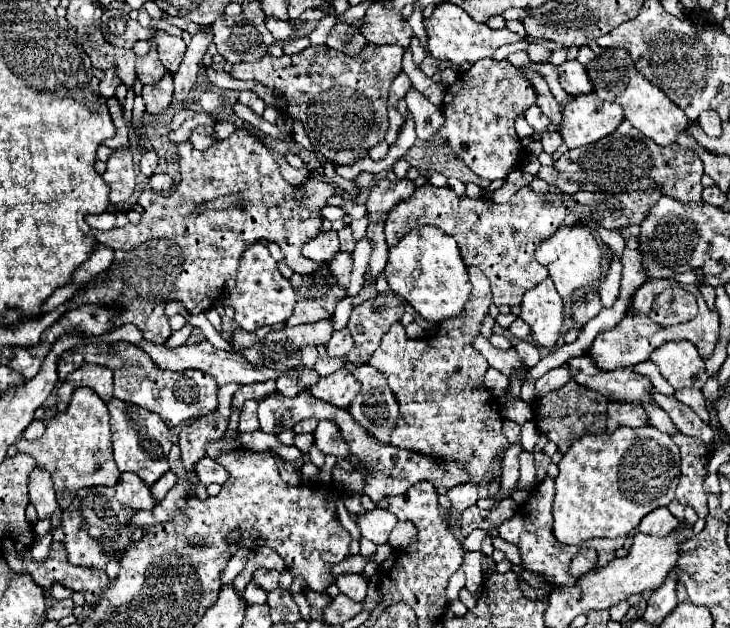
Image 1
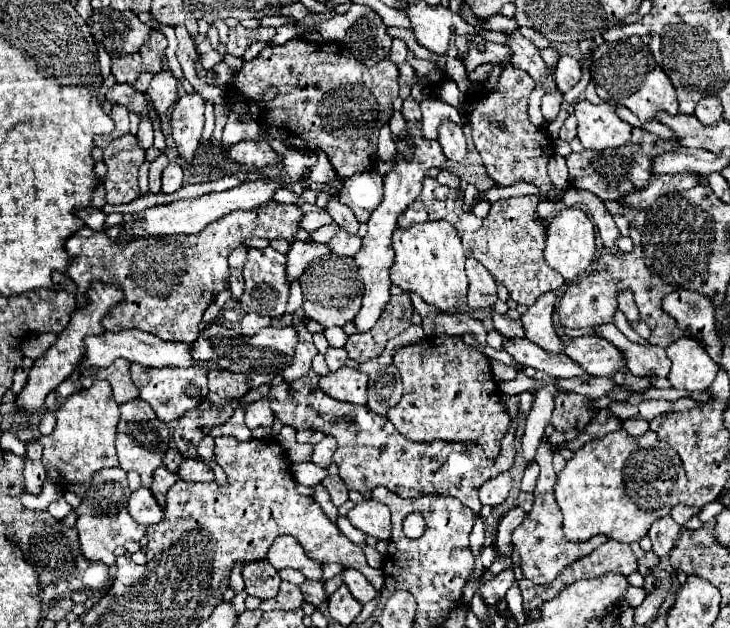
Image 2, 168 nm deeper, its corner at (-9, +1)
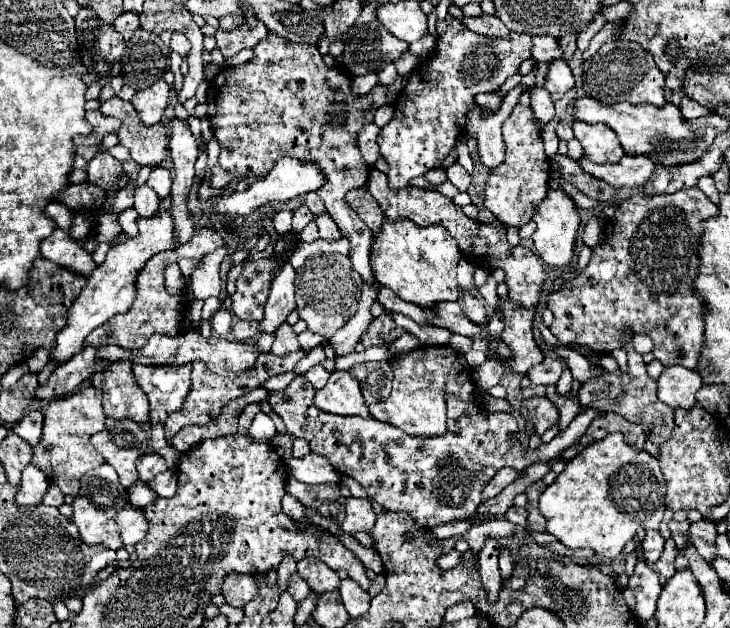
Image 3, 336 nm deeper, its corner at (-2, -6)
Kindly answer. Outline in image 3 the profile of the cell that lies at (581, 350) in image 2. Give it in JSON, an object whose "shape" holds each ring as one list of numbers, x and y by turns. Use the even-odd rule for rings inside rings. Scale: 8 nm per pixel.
{"shape":[[545,357,541,365,527,371,527,377,535,385,555,385,565,369,567,369,567,363,561,361,559,357]]}

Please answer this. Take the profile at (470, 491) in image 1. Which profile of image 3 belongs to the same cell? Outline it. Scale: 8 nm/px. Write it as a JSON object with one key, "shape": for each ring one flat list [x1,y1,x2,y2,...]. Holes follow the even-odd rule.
{"shape":[[503,469,503,471,497,471,495,477,487,483,487,487,483,489,483,495,481,495,481,501,485,503,485,499,491,499,495,495,499,495,509,483,513,483,517,477,521,475,521,471,515,471,515,469]]}

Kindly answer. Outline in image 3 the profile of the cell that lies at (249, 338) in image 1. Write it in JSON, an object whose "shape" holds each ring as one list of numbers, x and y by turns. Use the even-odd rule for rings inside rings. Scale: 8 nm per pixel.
{"shape":[[237,321,231,329,233,337,237,341,247,341,247,339,253,339,257,337,261,331,259,331,259,323,257,321]]}

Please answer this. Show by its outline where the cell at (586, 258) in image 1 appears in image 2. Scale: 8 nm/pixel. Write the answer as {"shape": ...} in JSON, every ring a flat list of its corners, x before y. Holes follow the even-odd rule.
{"shape":[[564,208,560,210,548,224,546,230,546,248,544,258,546,262,558,270,566,282,574,282,582,272,588,270,588,266,594,260,596,252,596,236,594,236,594,224,590,216,580,208]]}

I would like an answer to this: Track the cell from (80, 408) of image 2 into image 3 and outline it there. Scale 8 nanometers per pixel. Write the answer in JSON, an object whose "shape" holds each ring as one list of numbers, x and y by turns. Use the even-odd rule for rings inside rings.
{"shape":[[83,387,73,395,51,399,49,407,45,409,45,425,41,441,35,445,33,465,39,467,45,477,55,483,65,495,77,495,79,479,105,463,105,459,93,449,91,435,103,431,105,427,105,413,101,403,101,391,95,387]]}

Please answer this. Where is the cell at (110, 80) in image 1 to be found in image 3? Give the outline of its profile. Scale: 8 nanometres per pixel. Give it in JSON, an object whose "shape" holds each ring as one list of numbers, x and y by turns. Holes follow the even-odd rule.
{"shape":[[117,95,107,99,101,105,101,113,119,119,123,125,117,131,121,145,131,151,131,159,139,165,155,165,167,159,167,127,165,123,145,125,139,119,139,113,129,101,119,99]]}

